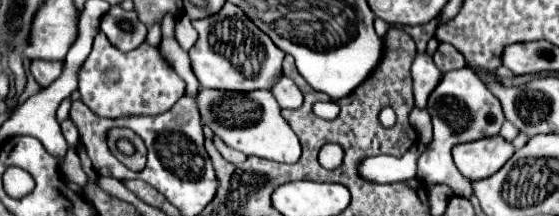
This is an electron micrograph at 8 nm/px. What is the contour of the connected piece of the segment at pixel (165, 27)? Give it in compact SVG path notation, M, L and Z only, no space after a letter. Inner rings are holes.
M171 17L163 19L161 23L161 31L163 31L163 41L159 45L159 51L161 51L161 57L177 71L177 75L187 83L187 93L191 97L197 95L199 91L199 81L195 79L193 71L191 71L191 65L189 65L189 57L187 53L179 47L179 43L175 41L175 21Z

